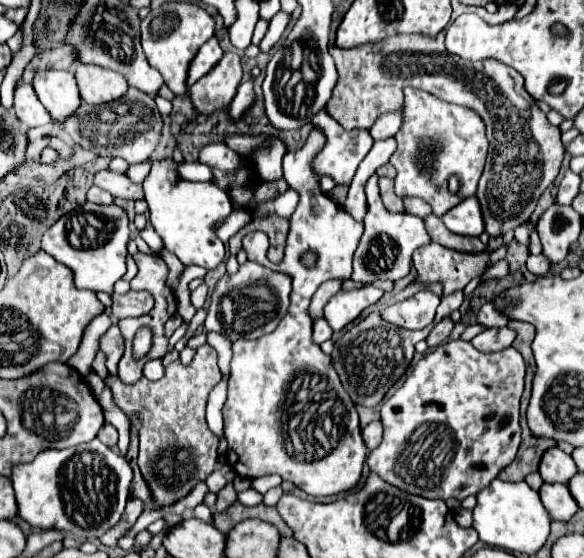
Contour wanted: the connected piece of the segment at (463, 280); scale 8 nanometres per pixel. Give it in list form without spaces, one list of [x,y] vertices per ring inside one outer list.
[[[430,242],[412,254],[412,262],[420,282],[440,280],[444,284],[444,294],[452,294],[484,272],[488,256],[488,252],[460,254]]]

